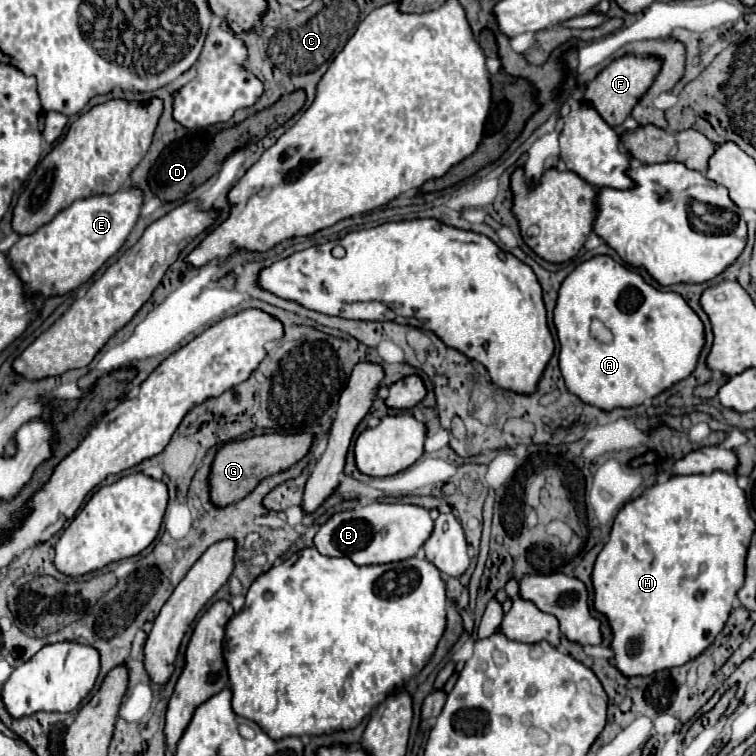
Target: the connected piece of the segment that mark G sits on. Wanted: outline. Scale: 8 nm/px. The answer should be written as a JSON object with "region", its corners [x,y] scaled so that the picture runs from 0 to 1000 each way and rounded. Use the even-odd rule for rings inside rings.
{"region":[[[348,574],[348,577],[332,577],[324,582],[308,582],[295,587],[282,606],[279,627],[276,627],[276,659],[287,672],[311,667],[321,661],[329,651],[337,648],[337,643],[385,616],[390,616],[414,587],[414,574]]]}

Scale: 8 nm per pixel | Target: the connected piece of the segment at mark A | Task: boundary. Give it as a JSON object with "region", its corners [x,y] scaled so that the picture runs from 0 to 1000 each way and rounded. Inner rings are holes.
{"region":[[[787,339],[766,349],[742,376],[731,426],[739,447],[739,487],[753,519],[766,524],[774,534],[795,542],[837,540],[858,526],[885,516],[890,508],[906,503],[922,484],[925,468],[933,458],[933,434],[919,410],[893,386],[869,384],[858,378],[840,357],[813,347],[806,339]],[[792,421],[808,439],[811,452],[795,455],[782,447],[782,423]]]}

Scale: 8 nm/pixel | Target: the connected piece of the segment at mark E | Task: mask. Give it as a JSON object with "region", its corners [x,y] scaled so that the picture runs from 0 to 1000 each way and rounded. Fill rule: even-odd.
{"region":[[[171,246],[163,251],[155,251],[152,257],[128,257],[128,259],[115,259],[107,265],[99,265],[91,275],[81,278],[65,296],[57,296],[49,302],[44,310],[28,312],[17,328],[9,333],[17,354],[33,373],[36,389],[54,389],[60,392],[73,392],[73,389],[89,389],[91,384],[112,376],[149,336],[157,333],[157,328],[165,323],[171,307],[176,304],[184,280],[189,270],[189,254],[181,246]]]}

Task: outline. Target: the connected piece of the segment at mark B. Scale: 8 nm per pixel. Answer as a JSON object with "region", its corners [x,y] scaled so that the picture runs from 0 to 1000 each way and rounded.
{"region":[[[493,664],[472,675],[443,680],[417,706],[417,725],[427,735],[459,735],[472,749],[530,743],[552,733],[573,704],[573,688],[565,672],[546,667],[507,667]]]}

